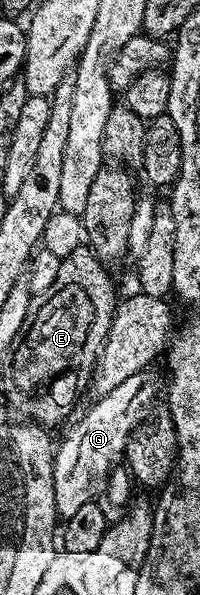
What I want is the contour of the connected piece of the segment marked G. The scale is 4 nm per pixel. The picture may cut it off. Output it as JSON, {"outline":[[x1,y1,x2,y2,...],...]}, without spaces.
{"outline":[[145,370,126,378,122,386,114,386,110,394,99,397,96,405,73,426,64,441,59,441,52,461,54,502,57,517,67,518,78,514,82,506,92,504,95,496,105,495,108,475,123,457,128,436,140,423,147,420,157,407,156,395,161,395,162,384,156,381,155,371]]}

